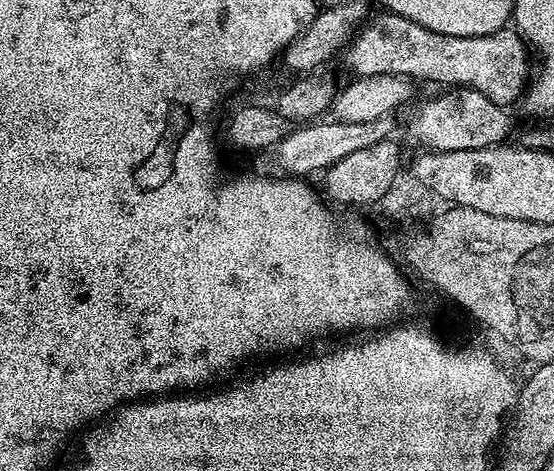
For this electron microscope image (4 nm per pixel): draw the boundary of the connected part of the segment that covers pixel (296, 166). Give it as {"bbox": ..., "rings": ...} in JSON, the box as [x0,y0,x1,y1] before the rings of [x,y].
{"bbox":[274,115,396,177],"rings":[[[395,115],[377,117],[377,121],[365,121],[364,123],[340,123],[330,121],[311,121],[306,125],[296,126],[288,130],[287,136],[274,144],[275,163],[280,167],[282,174],[287,177],[311,177],[314,171],[326,172],[341,157],[349,157],[349,153],[358,153],[369,145],[377,145],[377,141],[392,138],[396,133]]]}

